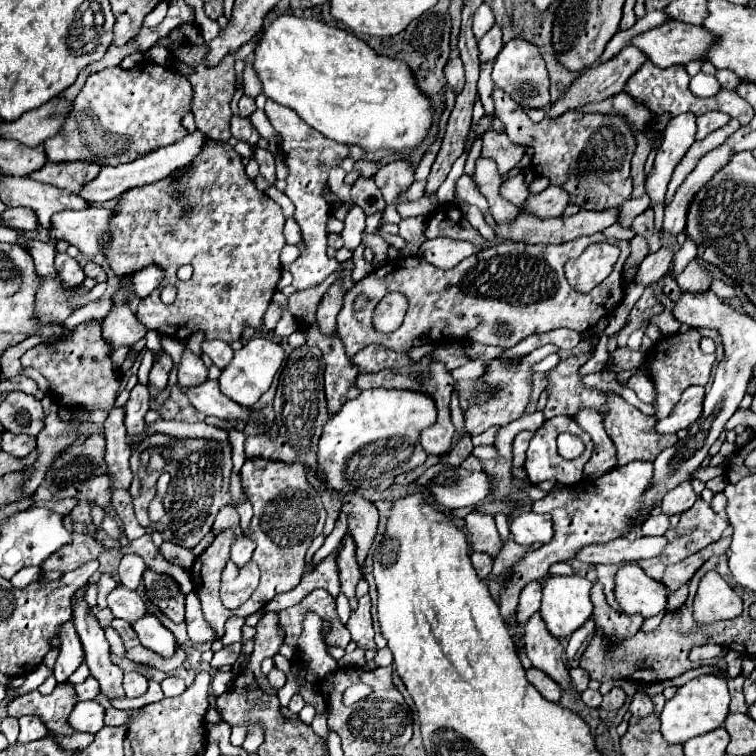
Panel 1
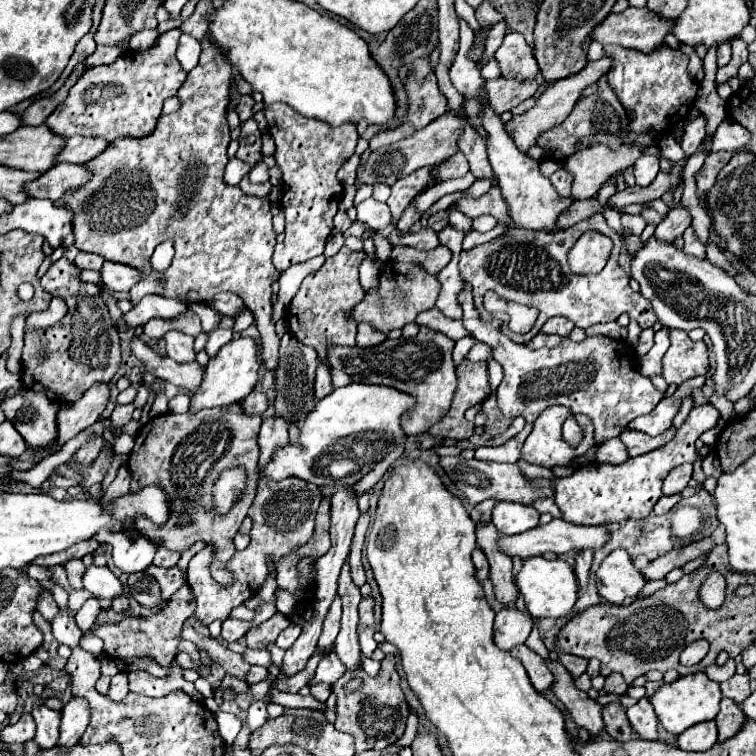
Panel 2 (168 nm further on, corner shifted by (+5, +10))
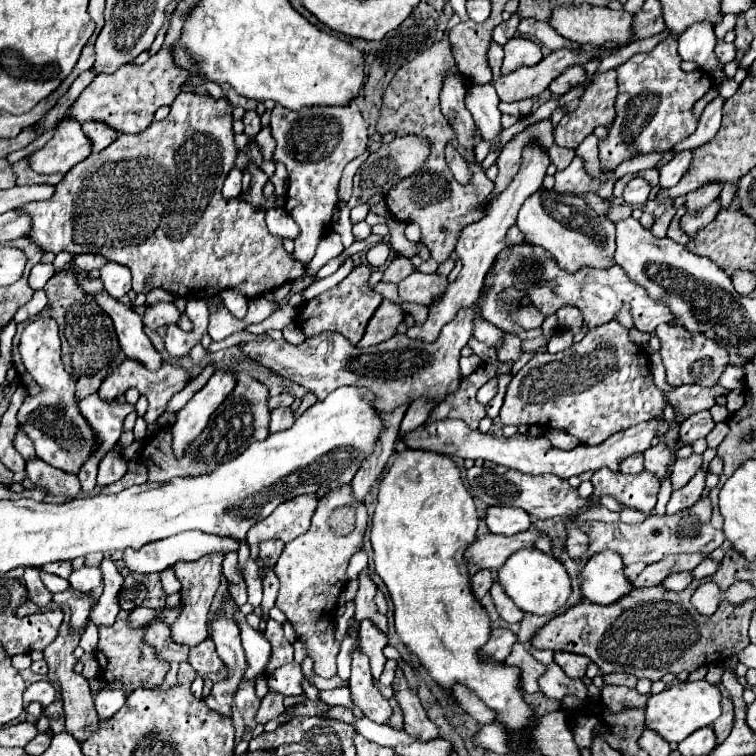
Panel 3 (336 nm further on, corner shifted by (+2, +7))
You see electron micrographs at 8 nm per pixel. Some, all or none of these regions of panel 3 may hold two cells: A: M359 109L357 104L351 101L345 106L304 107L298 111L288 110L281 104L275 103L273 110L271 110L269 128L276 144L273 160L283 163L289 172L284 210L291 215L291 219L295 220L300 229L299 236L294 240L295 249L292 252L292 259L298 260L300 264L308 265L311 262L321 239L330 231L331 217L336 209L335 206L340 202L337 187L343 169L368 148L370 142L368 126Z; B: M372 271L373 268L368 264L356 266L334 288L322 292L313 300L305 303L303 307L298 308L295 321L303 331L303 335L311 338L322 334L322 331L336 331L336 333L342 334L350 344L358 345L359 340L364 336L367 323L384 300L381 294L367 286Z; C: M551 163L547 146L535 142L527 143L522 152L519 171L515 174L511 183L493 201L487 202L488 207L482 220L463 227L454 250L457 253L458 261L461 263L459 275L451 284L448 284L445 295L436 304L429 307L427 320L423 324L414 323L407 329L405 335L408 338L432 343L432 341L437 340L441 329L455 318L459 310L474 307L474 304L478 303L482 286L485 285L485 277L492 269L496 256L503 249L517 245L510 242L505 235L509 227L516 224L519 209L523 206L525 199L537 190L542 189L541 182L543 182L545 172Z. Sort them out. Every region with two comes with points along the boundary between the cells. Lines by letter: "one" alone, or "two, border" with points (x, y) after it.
A: one
B: one
C: one

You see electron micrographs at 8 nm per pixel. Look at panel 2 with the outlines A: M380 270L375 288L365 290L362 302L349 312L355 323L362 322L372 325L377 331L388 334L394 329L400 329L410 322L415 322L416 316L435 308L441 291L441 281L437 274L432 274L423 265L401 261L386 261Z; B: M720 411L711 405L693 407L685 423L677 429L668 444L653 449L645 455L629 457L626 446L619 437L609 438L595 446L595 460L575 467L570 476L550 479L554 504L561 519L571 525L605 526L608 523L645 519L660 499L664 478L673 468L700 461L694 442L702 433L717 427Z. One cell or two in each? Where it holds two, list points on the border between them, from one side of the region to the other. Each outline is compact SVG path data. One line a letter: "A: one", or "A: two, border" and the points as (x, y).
A: one
B: two, border (629, 457), (617, 464), (594, 461)

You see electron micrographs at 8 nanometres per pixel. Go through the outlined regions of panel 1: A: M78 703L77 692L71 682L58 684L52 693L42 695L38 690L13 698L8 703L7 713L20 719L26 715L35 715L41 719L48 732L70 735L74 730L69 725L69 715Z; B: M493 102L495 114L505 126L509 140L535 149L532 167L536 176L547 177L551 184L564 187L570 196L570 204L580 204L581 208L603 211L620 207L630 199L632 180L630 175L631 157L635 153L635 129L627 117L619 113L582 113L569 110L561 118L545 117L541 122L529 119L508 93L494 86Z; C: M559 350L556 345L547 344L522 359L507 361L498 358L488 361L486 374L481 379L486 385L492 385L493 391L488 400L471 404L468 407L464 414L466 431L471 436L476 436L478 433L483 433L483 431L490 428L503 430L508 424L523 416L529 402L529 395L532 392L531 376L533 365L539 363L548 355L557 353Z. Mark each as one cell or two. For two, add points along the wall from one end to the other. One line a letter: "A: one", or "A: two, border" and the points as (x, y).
A: one
B: one
C: one

